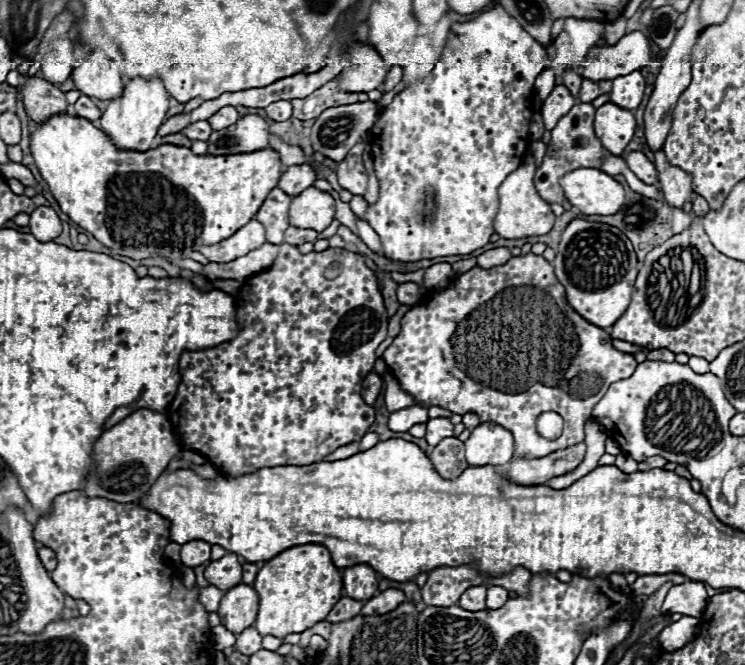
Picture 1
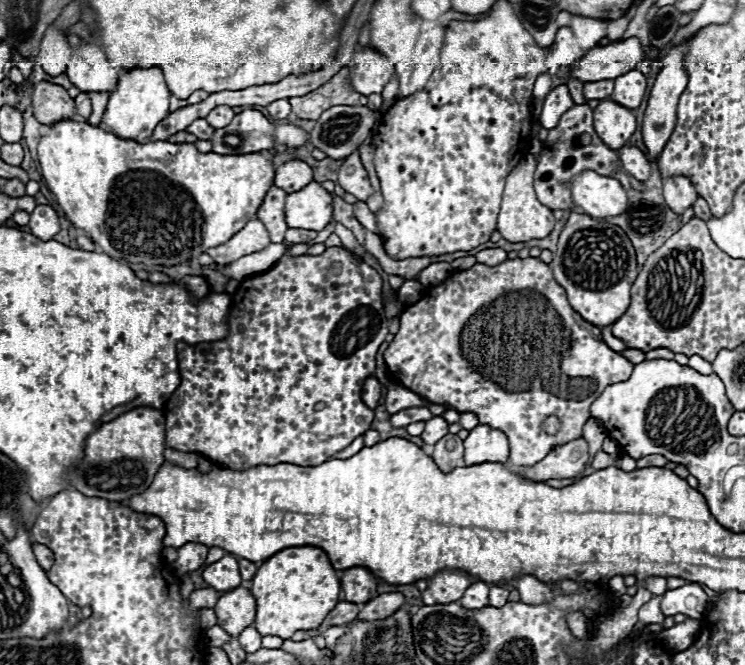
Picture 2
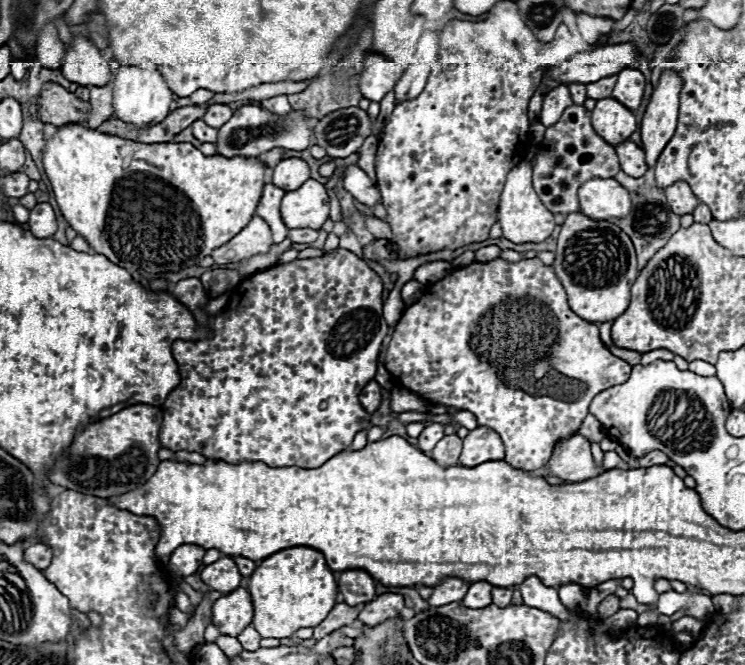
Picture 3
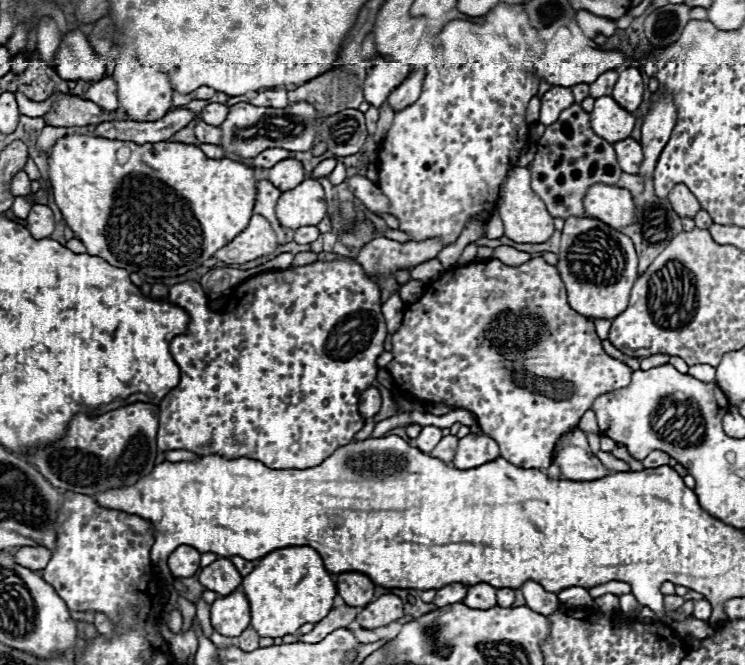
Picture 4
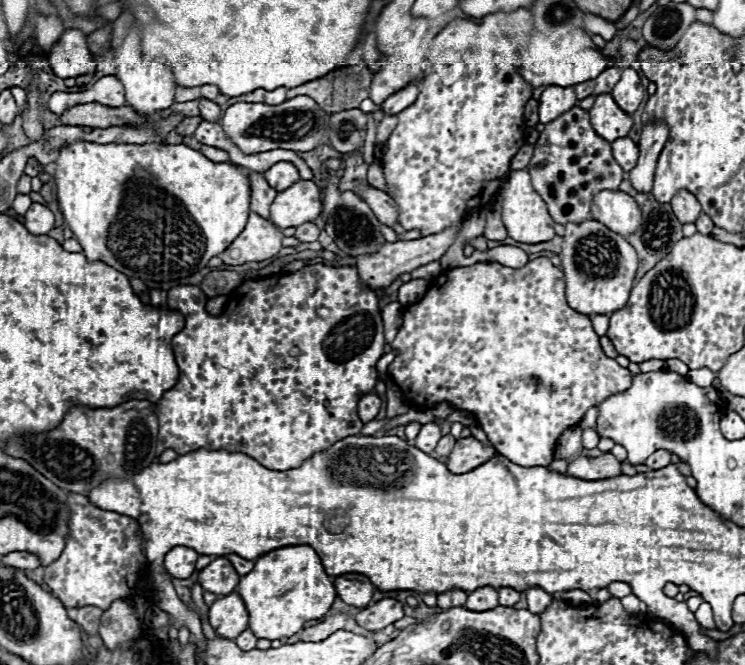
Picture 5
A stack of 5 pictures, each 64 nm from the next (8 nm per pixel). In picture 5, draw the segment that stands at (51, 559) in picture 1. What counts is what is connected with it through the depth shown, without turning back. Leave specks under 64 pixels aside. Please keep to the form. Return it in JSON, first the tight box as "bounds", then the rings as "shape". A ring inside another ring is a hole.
{"bounds":[2,552,42,570],"shape":[[[10,552],[2,558],[2,562],[22,570],[34,570],[42,566],[42,560],[38,558],[38,554],[32,554],[32,552]]]}

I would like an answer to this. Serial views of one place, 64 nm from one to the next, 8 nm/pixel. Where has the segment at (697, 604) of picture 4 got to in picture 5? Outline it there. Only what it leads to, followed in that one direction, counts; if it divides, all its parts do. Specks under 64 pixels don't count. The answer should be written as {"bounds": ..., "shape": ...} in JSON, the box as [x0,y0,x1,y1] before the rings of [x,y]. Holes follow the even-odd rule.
{"bounds":[696,602,716,628],"shape":[[[702,602],[700,604],[700,608],[696,610],[696,620],[698,620],[698,624],[700,626],[704,626],[704,628],[716,628],[714,626],[714,620],[712,620],[712,610],[710,610],[710,604],[708,602]]]}

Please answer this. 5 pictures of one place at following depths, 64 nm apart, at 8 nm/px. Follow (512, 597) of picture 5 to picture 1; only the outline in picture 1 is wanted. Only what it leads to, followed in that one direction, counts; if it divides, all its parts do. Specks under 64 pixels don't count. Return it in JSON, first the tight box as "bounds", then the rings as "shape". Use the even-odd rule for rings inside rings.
{"bounds":[486,586,508,608],"shape":[[[488,586],[486,608],[500,608],[508,600],[508,592],[502,586]]]}

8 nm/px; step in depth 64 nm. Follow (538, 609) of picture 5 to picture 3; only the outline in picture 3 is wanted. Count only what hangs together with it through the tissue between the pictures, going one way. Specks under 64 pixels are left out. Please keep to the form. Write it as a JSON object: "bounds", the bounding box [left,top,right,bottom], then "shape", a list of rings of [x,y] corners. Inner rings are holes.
{"bounds":[518,576,580,620],"shape":[[[528,576],[520,586],[518,590],[522,592],[522,598],[524,598],[524,604],[526,606],[532,606],[532,608],[542,608],[544,612],[550,612],[562,620],[572,620],[572,618],[578,618],[580,612],[576,610],[568,610],[560,598],[558,598],[558,592],[554,588],[548,588],[544,586],[536,576]]]}

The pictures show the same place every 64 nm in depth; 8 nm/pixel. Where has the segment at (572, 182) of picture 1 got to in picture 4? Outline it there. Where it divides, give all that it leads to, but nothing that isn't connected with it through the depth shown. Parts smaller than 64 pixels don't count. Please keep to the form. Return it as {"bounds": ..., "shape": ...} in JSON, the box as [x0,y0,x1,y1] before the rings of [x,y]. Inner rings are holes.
{"bounds":[584,184,634,230],"shape":[[[592,184],[584,194],[588,218],[622,230],[634,218],[634,202],[628,190],[614,184]]]}

